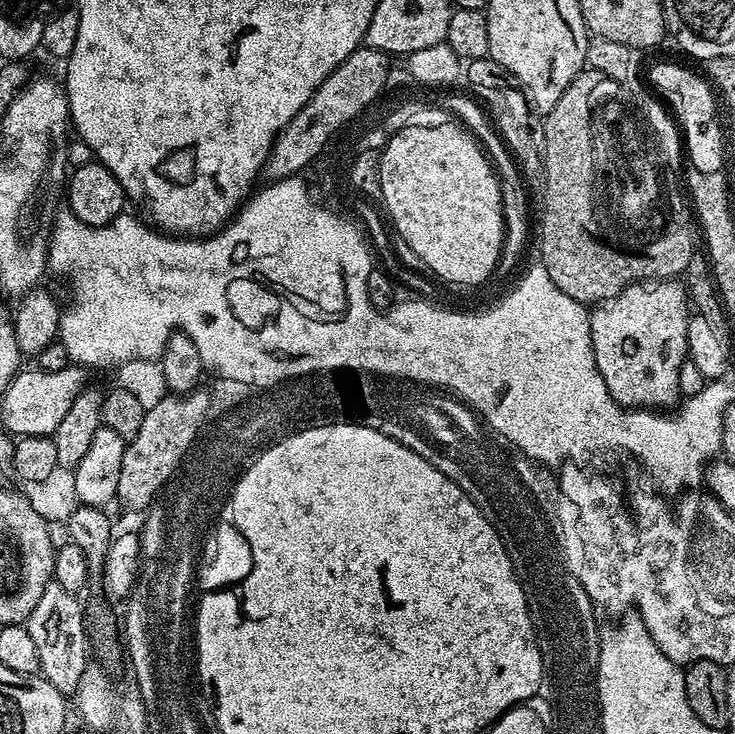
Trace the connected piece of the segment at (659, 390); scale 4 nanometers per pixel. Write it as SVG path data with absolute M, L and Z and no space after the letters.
M676 278L638 280L622 289L614 299L605 300L591 309L590 330L596 365L602 374L602 382L606 382L610 394L619 404L626 408L668 410L672 403L675 405L681 399L678 370L688 360L686 330L689 319L689 293Z

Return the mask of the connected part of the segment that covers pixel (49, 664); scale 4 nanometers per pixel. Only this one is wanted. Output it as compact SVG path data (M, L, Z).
M49 582L46 590L42 590L42 598L38 598L38 606L34 606L34 610L26 621L30 639L34 641L34 646L38 649L40 672L44 679L50 682L50 686L54 686L54 690L58 690L65 698L72 698L77 695L82 674L90 666L90 660L88 660L90 634L86 629L86 612L84 616L84 608L80 605L80 599L81 597L77 593L65 590L58 583Z

